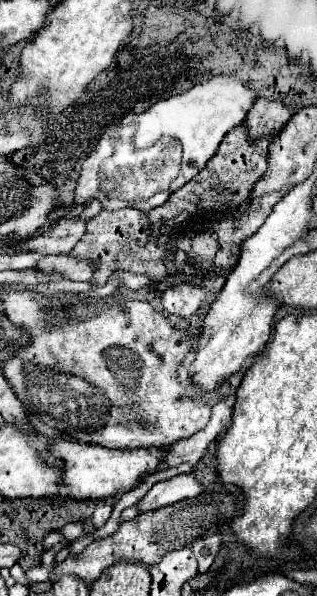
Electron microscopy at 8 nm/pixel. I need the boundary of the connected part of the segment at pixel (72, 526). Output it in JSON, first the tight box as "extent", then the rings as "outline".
{"extent":[58,522,82,542],"outline":[[[70,522],[70,524],[62,526],[58,532],[60,532],[66,540],[74,542],[78,536],[82,536],[82,526],[80,526],[80,524],[76,524],[76,522]]]}

